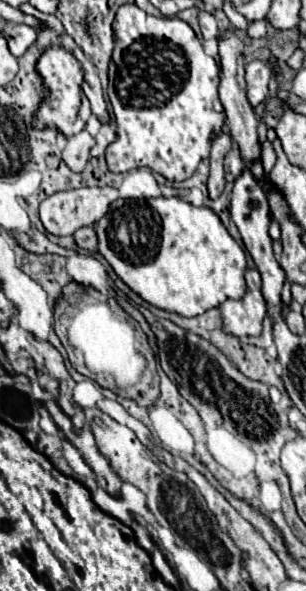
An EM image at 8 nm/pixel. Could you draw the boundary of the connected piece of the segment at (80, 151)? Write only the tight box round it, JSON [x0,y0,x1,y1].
[63,130,95,174]

